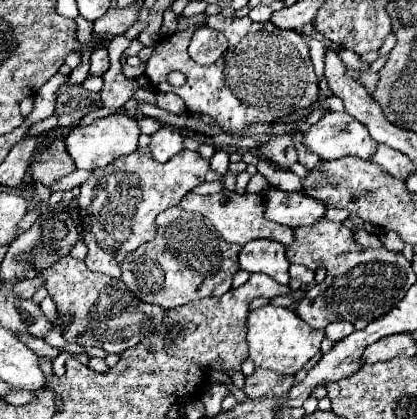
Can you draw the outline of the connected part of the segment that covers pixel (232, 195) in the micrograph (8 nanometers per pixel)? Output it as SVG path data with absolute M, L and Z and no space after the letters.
M223 188L221 192L211 194L211 196L185 194L179 206L187 212L199 212L205 218L209 218L213 222L213 226L219 230L219 234L231 244L241 244L243 246L243 244L247 244L251 240L257 240L257 238L277 240L285 246L289 246L293 242L293 230L289 226L281 226L281 224L271 222L263 216L263 198L261 198L261 194L249 194L249 192L237 194L237 192L231 192L231 190Z

